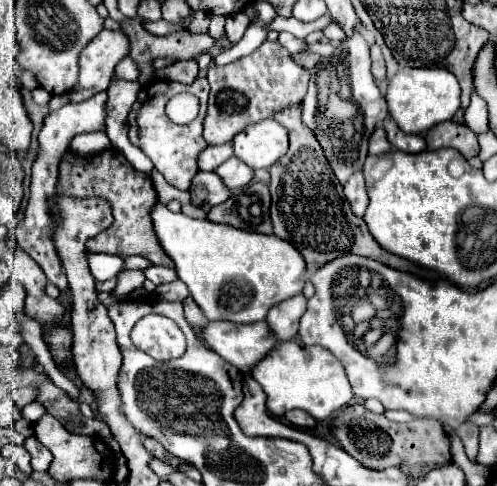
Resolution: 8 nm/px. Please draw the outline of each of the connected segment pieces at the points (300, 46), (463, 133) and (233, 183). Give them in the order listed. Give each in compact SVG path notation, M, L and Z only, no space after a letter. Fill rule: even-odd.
M288 32L280 33L278 36L278 42L291 54L304 52L308 45L305 40L297 39Z
M451 120L441 122L439 126L433 126L431 130L427 130L425 140L427 140L429 150L455 148L465 158L479 154L479 144L477 144L475 132L469 130L465 124L457 124L457 122L451 122Z
M229 158L215 170L229 190L239 190L253 180L253 168L243 164L239 158Z

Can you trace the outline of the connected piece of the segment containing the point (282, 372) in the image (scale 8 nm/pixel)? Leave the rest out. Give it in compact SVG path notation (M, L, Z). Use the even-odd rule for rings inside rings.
M295 340L281 342L279 348L269 354L269 358L253 368L251 376L267 394L267 410L277 418L285 416L289 410L301 408L315 420L325 420L353 398L351 384L347 382L341 362L321 346L301 346Z

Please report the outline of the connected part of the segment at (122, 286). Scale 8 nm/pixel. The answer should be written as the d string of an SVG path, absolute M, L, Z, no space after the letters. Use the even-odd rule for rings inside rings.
M129 270L129 272L123 272L123 274L119 276L119 284L117 284L117 288L111 292L111 300L115 300L117 294L119 294L119 296L121 296L121 294L123 294L123 296L131 294L133 290L141 288L143 282L145 282L145 278L143 278L143 270Z

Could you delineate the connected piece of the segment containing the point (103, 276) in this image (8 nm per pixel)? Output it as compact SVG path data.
M87 254L91 274L97 282L105 282L113 278L123 268L123 258L111 256L111 254Z

